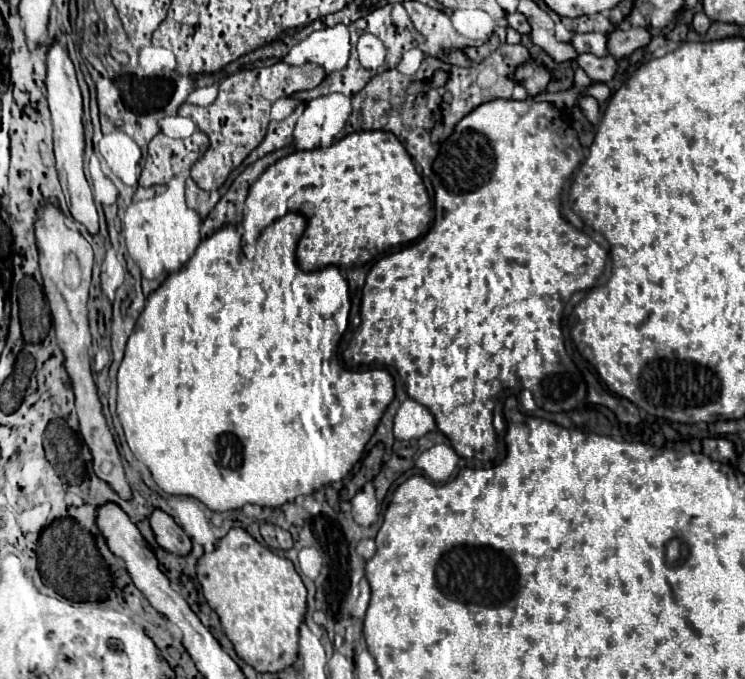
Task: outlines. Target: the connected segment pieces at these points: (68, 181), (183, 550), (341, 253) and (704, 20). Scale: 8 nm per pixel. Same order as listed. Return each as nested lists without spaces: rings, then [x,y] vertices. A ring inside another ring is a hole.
[[[62,42],[52,44],[52,48],[48,52],[46,70],[48,70],[48,74],[46,74],[48,104],[50,104],[50,112],[52,112],[52,124],[54,124],[54,154],[56,154],[56,168],[58,168],[60,184],[66,194],[70,214],[74,216],[74,220],[82,222],[88,228],[88,232],[96,234],[98,232],[98,212],[96,212],[90,182],[84,174],[84,146],[86,146],[84,138],[86,136],[84,136],[84,124],[82,124],[82,114],[84,114],[82,94],[80,94],[80,86],[76,80],[74,64]]]
[[[154,510],[150,516],[150,526],[154,530],[156,542],[178,556],[186,556],[192,552],[192,540],[186,536],[186,532],[174,522],[172,516],[168,516],[162,510]]]
[[[372,130],[372,132],[352,132],[348,136],[344,136],[342,140],[338,140],[336,144],[328,146],[328,148],[318,148],[318,150],[308,150],[308,152],[294,152],[294,154],[288,154],[284,158],[280,158],[278,162],[274,162],[252,186],[250,186],[250,194],[258,194],[262,198],[274,198],[276,204],[286,204],[288,212],[296,212],[296,214],[302,214],[306,220],[308,220],[308,226],[304,230],[304,236],[300,238],[296,249],[296,260],[298,266],[304,270],[304,272],[314,272],[314,270],[320,270],[320,268],[326,268],[326,266],[344,266],[344,268],[350,268],[350,266],[362,266],[366,264],[369,269],[369,265],[375,263],[375,260],[382,258],[386,254],[386,250],[394,248],[394,246],[400,246],[400,244],[408,244],[408,242],[416,241],[416,238],[424,236],[430,228],[430,224],[433,220],[433,204],[431,202],[426,188],[424,188],[424,182],[420,178],[420,174],[416,172],[406,148],[402,146],[402,142],[392,134],[392,132],[384,132],[384,130]]]
[[[698,12],[698,14],[694,16],[694,22],[692,22],[694,30],[696,30],[700,36],[704,36],[704,34],[708,32],[710,24],[712,24],[712,20],[710,20],[710,18],[708,18],[704,12]]]

